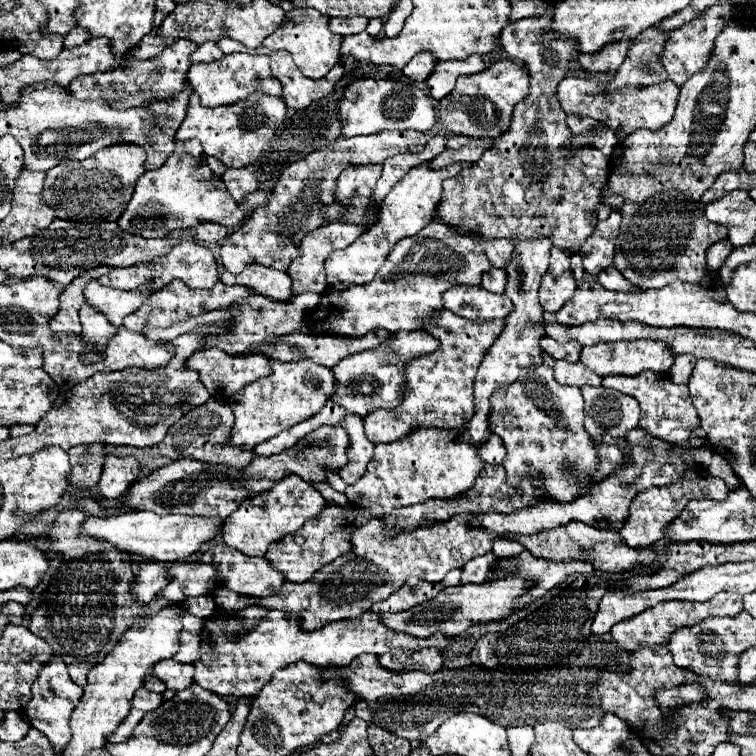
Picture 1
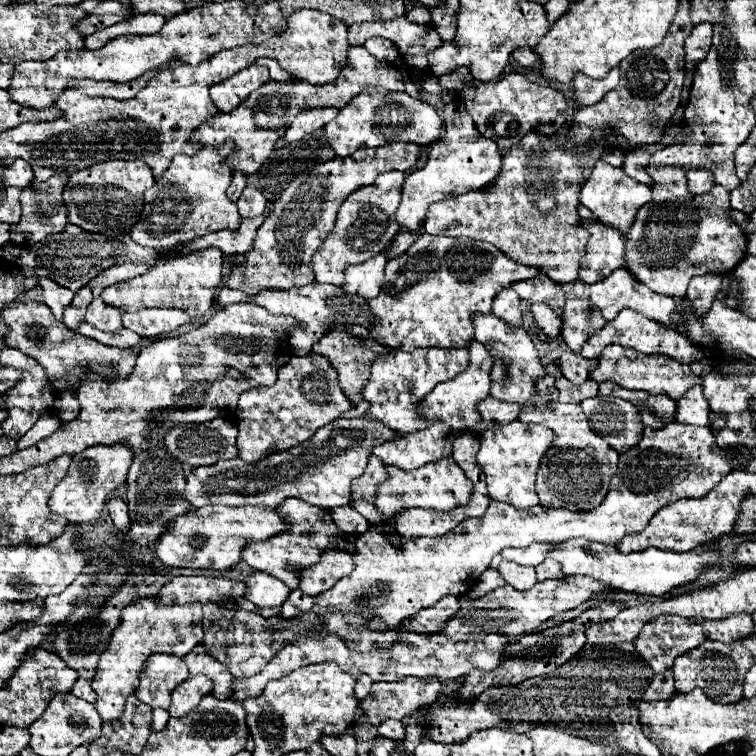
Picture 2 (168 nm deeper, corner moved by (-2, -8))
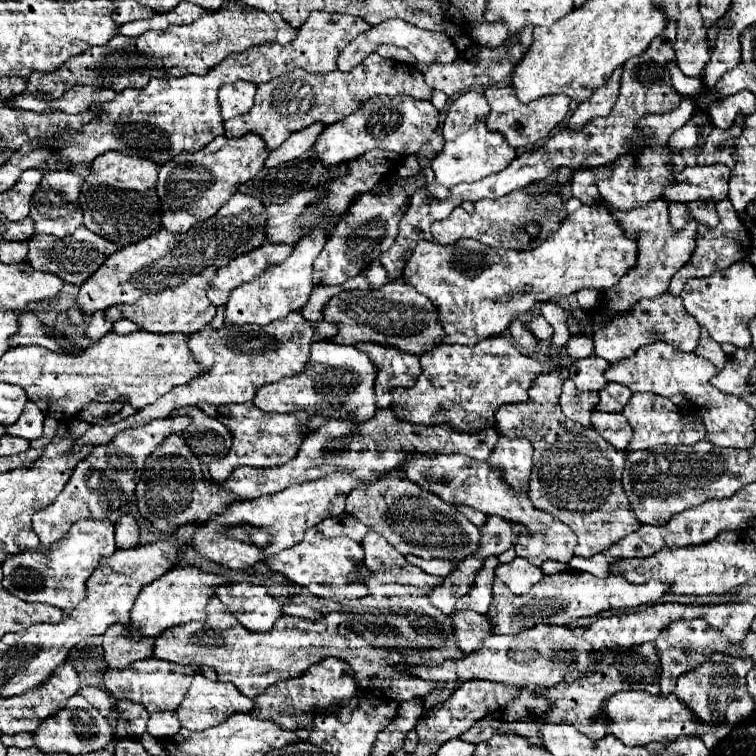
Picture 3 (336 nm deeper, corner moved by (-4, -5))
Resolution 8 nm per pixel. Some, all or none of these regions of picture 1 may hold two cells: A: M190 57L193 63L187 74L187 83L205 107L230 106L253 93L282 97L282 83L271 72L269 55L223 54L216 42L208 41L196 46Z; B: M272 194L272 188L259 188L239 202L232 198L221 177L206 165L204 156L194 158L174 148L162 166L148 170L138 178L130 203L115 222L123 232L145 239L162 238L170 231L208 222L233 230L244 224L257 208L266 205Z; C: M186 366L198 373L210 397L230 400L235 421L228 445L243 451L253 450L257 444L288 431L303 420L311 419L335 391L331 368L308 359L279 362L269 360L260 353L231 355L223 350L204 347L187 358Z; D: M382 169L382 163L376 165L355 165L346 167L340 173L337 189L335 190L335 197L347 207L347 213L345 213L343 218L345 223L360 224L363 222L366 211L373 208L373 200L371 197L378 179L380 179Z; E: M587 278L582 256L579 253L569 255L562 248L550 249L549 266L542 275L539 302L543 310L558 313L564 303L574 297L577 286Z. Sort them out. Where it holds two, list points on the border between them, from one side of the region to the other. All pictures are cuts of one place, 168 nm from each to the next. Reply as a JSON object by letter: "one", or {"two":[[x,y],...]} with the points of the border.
{"A":{"two":[[223,55],[212,61],[193,63]]},"B":"one","C":{"two":[[269,360],[269,374],[247,383],[230,399]]},"D":"one","E":{"two":[[571,255],[571,271],[578,285]]}}

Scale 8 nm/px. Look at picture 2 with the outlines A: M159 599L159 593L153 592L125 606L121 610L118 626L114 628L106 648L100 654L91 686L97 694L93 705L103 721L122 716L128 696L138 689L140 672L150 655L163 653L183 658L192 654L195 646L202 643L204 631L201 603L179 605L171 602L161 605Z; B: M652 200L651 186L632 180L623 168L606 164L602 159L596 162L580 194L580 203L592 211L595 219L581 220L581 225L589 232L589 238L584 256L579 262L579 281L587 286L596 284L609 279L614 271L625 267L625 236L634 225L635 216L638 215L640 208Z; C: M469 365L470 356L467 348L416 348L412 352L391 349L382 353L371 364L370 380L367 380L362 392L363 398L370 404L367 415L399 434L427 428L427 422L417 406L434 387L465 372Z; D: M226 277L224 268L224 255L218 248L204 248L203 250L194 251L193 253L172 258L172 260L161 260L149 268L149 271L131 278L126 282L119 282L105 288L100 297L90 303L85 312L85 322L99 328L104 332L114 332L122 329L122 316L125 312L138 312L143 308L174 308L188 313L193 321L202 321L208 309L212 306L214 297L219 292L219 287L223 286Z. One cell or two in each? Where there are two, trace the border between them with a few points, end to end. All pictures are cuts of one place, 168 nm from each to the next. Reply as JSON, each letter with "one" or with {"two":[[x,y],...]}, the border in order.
{"A":"one","B":{"two":[[595,219],[615,227],[624,236]]},"C":"one","D":{"two":[[98,297],[107,304],[119,307],[123,312]]}}

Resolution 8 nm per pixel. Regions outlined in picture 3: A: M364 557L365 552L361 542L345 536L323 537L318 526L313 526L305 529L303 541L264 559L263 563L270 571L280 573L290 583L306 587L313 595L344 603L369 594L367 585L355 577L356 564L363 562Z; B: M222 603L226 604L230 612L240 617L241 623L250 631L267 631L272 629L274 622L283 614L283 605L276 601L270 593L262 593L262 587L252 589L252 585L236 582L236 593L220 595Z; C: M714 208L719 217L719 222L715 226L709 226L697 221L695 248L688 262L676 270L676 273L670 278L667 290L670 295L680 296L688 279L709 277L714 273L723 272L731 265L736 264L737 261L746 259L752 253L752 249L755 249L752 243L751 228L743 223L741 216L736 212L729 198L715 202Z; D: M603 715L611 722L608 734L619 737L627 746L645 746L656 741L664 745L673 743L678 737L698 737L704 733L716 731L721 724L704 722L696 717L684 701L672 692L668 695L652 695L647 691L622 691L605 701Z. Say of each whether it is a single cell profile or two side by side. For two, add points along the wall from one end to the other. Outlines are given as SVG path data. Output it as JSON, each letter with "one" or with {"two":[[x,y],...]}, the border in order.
{"A":"one","B":"one","C":"one","D":"one"}

